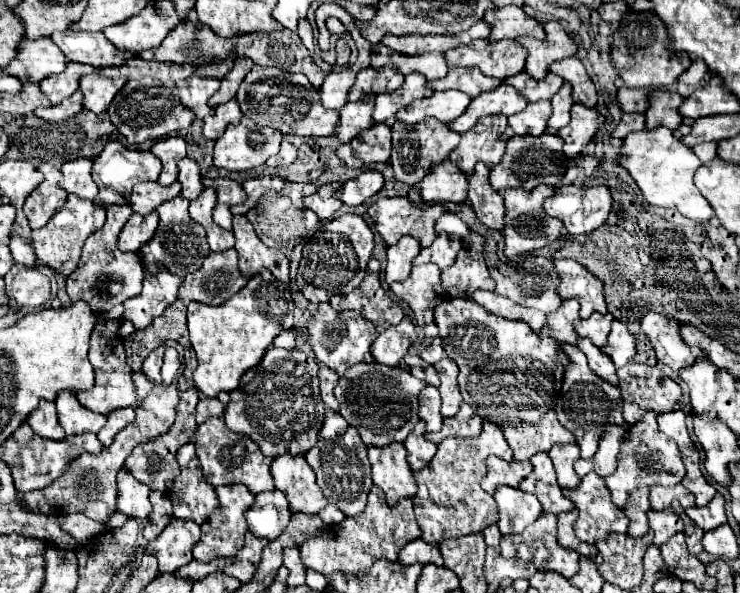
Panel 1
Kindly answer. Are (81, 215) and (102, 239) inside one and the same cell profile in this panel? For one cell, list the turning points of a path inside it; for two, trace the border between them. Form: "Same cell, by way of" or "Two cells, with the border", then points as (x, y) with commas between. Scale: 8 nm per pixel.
Two cells, with the border (67, 276), (70, 276), (77, 270), (77, 266), (81, 262), (82, 249), (86, 239), (104, 226), (106, 222), (105, 208)

